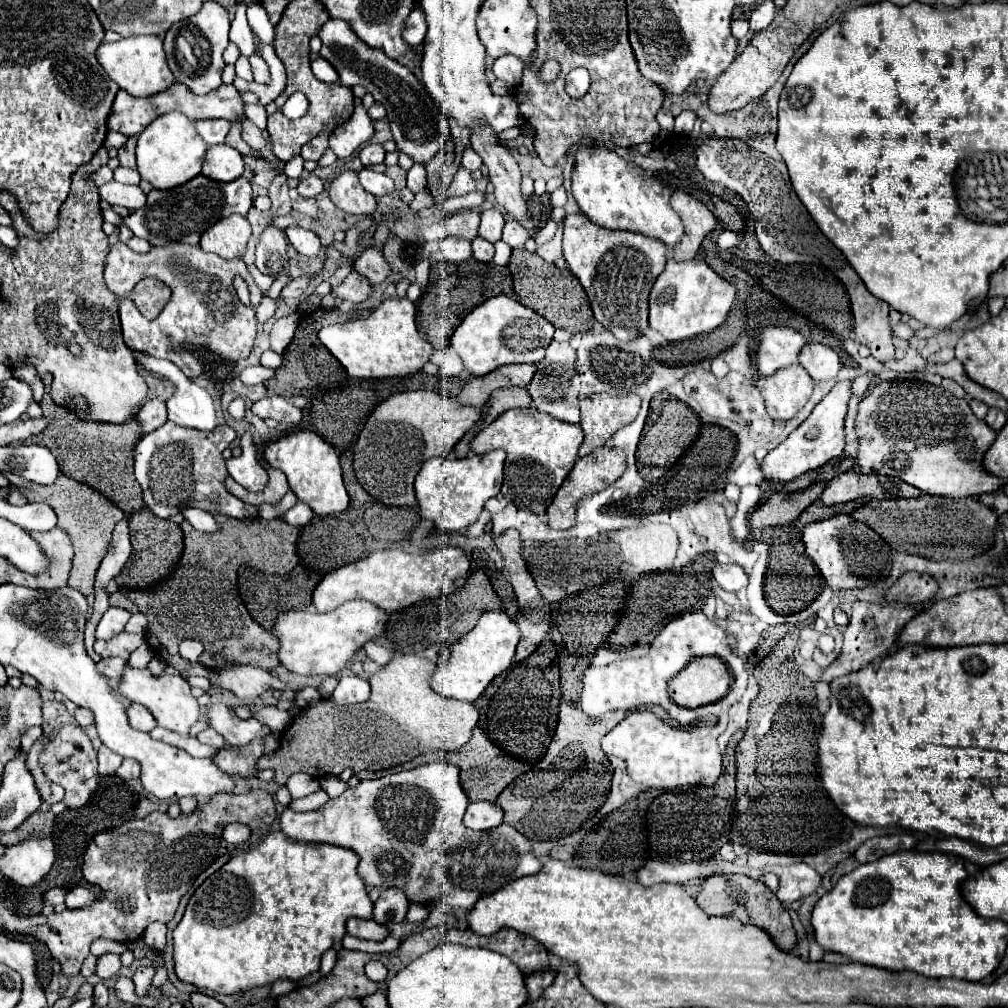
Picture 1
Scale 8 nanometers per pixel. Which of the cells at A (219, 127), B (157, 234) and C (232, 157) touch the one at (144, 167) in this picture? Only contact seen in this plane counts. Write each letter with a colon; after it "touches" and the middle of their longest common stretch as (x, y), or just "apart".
A: touches (199, 135)
B: touches (177, 186)
C: touches (204, 159)

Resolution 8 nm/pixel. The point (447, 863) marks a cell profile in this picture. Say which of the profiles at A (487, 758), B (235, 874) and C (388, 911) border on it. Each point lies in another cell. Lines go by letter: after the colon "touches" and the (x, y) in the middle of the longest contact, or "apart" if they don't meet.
A: touches (465, 793)
B: touches (332, 845)
C: touches (400, 889)

